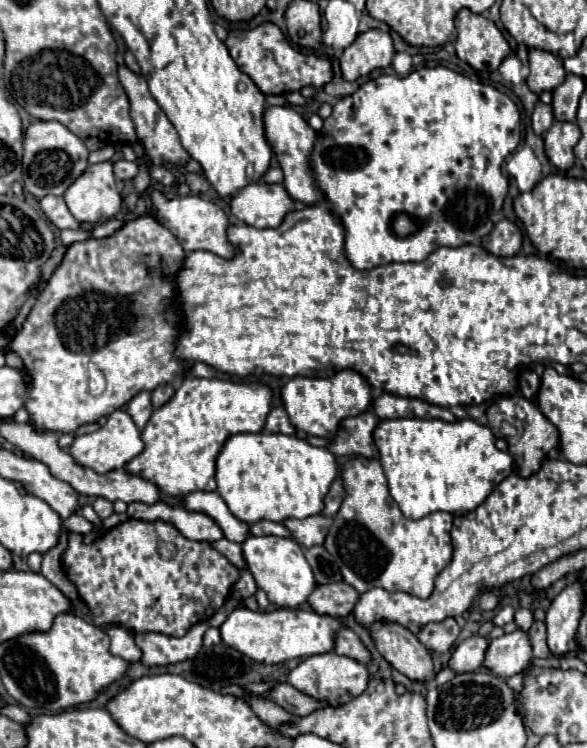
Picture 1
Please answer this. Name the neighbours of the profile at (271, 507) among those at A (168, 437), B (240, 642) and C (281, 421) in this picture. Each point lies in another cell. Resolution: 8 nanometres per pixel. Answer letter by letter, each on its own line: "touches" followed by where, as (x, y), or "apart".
A: touches (222, 448)
B: apart
C: touches (278, 432)

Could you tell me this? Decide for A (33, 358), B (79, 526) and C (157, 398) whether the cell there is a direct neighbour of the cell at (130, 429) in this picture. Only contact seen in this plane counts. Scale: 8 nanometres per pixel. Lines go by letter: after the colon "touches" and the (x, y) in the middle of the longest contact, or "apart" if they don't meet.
A: touches (114, 411)
B: apart
C: apart

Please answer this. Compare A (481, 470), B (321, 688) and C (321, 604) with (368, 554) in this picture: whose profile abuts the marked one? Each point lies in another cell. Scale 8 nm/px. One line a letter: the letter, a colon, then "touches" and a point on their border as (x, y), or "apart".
A: touches (396, 502)
B: apart
C: touches (352, 587)

